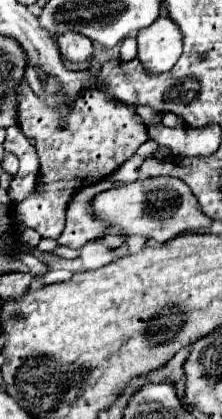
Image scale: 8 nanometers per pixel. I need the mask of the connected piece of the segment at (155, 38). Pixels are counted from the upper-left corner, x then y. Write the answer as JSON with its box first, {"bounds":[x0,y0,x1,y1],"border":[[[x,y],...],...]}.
{"bounds":[138,17,182,73],"border":[[[158,17],[152,25],[138,31],[138,59],[150,73],[164,73],[174,67],[182,55],[182,31],[168,17]]]}

